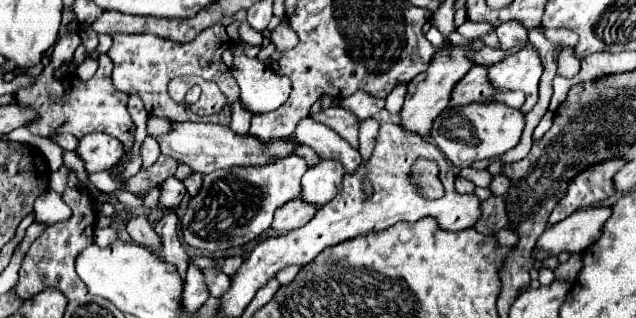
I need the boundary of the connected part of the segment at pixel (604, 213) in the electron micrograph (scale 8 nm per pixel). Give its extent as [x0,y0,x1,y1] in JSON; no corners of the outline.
[535,207,611,261]

